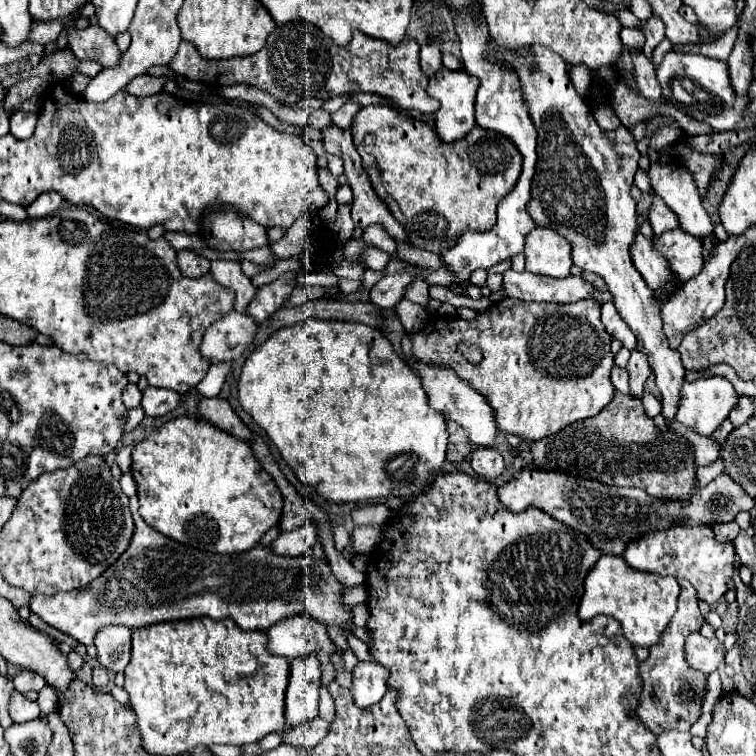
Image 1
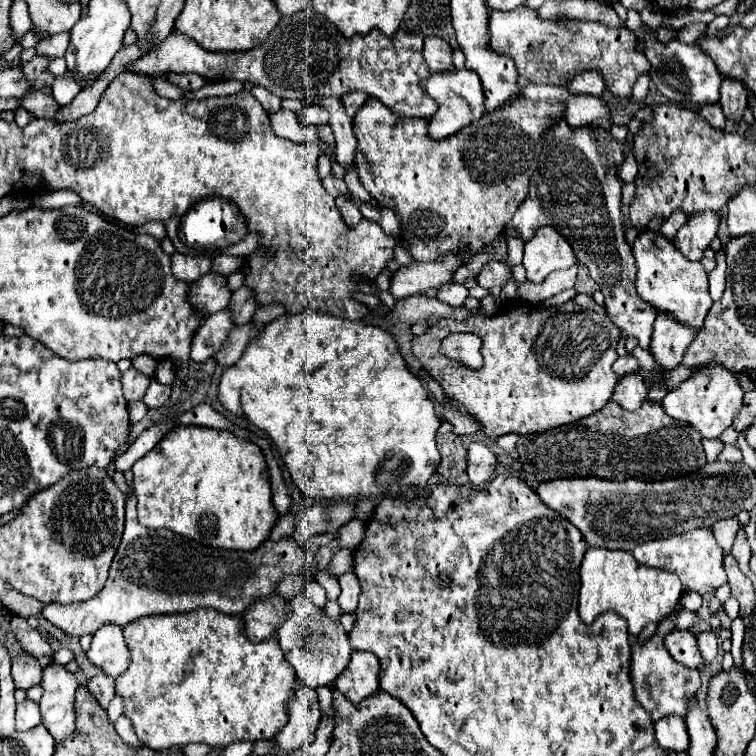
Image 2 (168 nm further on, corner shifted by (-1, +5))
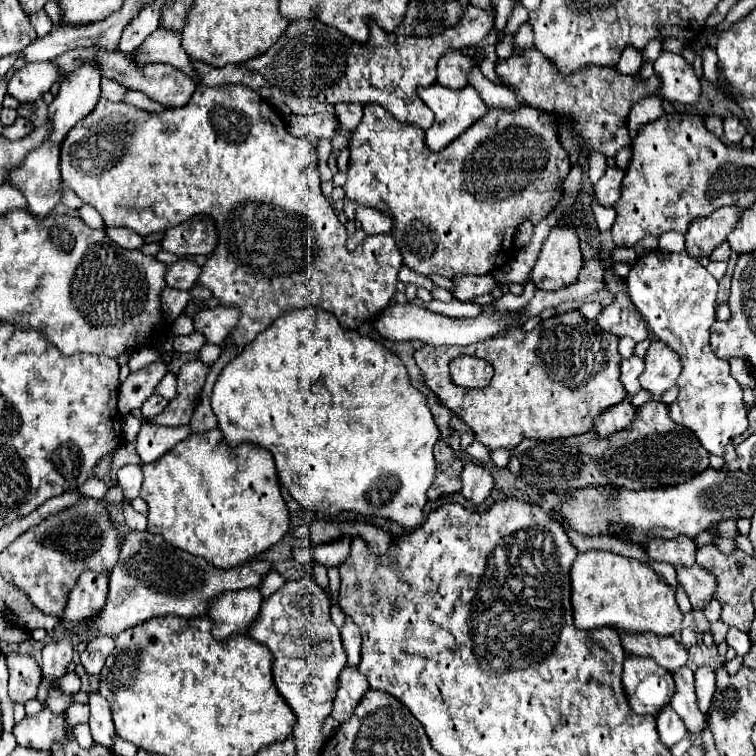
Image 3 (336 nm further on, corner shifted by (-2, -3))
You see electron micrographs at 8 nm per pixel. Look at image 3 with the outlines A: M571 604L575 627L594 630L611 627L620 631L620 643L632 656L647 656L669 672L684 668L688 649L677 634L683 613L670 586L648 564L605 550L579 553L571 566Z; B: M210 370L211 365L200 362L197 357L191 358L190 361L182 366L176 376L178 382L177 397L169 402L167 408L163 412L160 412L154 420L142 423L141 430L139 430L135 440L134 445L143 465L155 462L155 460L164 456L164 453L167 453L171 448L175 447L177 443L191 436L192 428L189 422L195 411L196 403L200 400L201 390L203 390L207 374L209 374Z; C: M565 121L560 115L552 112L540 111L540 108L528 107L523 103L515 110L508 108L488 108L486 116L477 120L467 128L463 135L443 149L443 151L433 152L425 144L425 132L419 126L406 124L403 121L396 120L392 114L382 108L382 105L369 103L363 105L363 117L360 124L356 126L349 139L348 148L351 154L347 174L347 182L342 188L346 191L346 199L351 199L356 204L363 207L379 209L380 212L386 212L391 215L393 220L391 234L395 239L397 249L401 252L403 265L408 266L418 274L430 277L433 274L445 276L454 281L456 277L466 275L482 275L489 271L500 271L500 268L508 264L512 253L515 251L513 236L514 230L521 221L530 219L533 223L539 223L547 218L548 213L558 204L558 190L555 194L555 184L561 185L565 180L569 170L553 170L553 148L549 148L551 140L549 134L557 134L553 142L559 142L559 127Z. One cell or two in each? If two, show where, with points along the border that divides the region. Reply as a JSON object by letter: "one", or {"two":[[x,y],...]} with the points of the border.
{"A":{"two":[[620,631],[622,629],[630,632],[652,631],[658,635],[673,634],[676,636]]},"B":{"two":[[151,422],[162,426],[188,424]]},"C":"one"}

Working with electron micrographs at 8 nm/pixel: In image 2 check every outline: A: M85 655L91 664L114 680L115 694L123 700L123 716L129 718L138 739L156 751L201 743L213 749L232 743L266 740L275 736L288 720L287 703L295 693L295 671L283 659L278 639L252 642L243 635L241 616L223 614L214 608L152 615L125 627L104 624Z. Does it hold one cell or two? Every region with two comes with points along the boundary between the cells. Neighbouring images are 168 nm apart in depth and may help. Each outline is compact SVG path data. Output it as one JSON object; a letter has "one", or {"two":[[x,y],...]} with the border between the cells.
{"A":{"two":[[123,627],[122,635],[128,650],[128,662],[125,668],[114,677]]}}

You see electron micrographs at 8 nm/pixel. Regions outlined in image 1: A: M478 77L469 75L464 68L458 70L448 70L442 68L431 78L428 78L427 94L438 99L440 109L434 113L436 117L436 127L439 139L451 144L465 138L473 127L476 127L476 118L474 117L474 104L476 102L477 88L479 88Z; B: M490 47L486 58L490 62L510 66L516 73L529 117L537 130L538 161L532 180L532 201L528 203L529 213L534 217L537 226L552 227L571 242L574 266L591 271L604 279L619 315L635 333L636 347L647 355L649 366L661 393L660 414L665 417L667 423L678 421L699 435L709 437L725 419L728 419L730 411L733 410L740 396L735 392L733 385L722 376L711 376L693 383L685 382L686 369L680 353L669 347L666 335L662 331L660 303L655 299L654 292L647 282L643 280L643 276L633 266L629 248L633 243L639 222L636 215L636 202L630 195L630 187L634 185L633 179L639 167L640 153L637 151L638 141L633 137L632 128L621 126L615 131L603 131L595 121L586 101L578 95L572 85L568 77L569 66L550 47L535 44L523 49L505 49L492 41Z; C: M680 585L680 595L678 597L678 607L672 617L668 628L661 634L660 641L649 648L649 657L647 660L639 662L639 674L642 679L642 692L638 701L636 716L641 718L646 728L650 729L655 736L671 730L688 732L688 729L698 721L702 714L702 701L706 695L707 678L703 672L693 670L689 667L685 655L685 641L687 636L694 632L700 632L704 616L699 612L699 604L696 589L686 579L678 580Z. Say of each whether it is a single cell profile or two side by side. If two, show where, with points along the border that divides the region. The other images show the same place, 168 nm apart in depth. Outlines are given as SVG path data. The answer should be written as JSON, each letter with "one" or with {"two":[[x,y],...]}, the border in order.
{"A":"one","B":{"two":[[686,382],[680,390],[680,398],[674,414],[675,420]]},"C":"one"}

